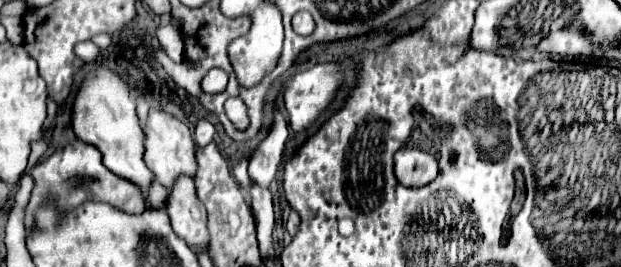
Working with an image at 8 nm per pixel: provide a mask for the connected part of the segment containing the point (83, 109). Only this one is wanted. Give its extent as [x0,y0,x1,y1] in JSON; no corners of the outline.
[70,67,152,189]

